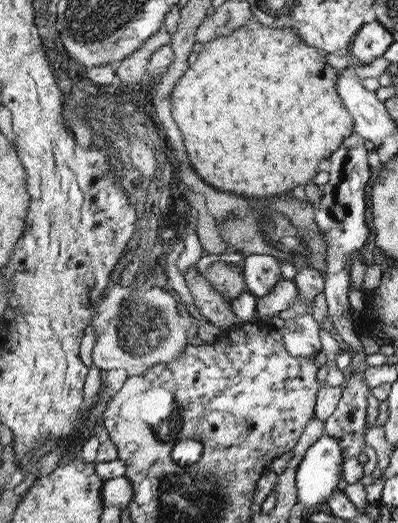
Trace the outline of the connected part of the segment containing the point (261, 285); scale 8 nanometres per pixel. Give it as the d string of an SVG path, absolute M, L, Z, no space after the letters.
M269 254L246 255L242 274L249 291L258 299L267 296L281 278L281 264Z

